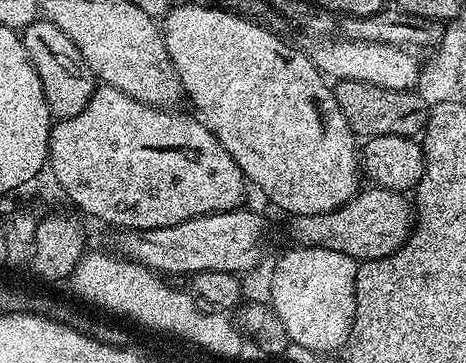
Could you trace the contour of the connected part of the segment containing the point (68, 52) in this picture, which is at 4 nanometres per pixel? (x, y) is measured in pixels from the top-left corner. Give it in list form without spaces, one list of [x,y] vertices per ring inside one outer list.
[[[39,17],[21,28],[20,34],[24,49],[28,53],[28,61],[32,61],[36,77],[40,77],[40,85],[44,89],[51,116],[55,120],[71,119],[76,117],[76,113],[84,113],[91,97],[94,96],[96,76],[88,69],[84,57],[80,57],[80,49],[76,49],[72,40],[45,17]]]

